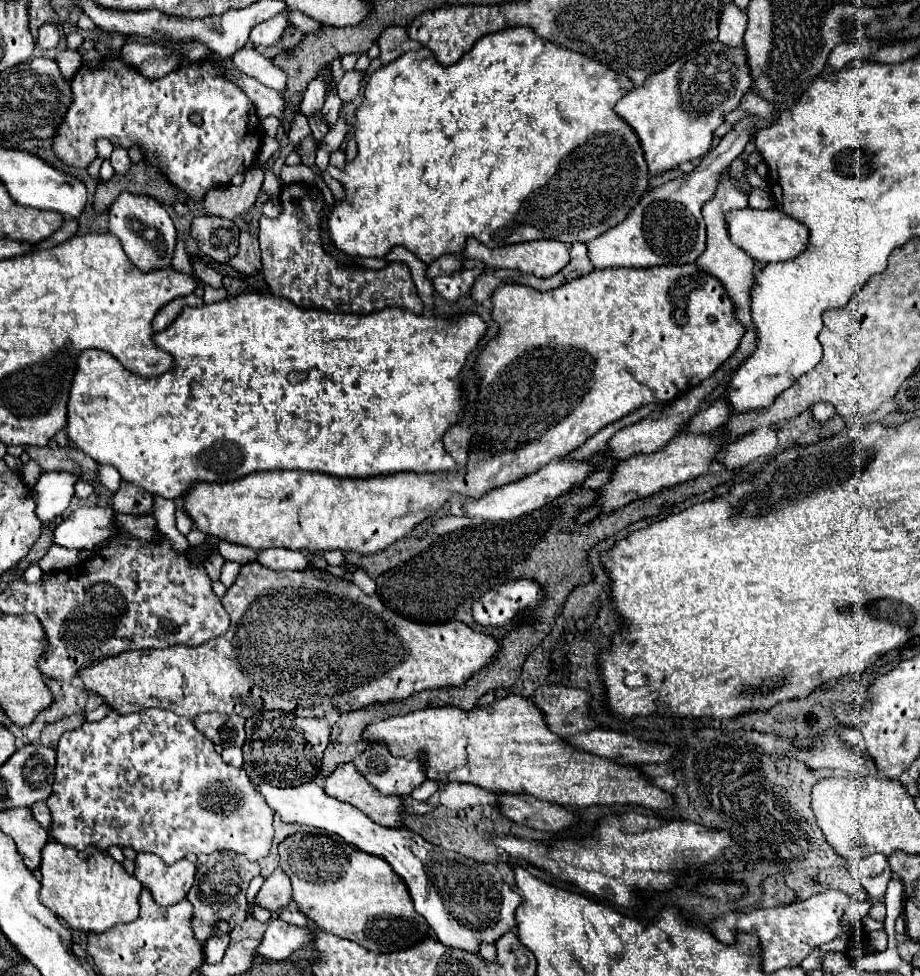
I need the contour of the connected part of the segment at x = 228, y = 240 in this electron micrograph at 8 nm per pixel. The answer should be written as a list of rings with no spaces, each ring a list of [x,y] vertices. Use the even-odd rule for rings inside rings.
[[[196,217],[192,221],[192,237],[200,251],[218,263],[228,263],[238,253],[238,233],[236,223],[224,217]]]

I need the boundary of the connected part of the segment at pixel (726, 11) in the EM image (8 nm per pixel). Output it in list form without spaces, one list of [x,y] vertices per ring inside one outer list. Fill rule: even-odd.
[[[724,3],[720,9],[720,25],[718,25],[718,41],[724,45],[742,45],[744,29],[748,17],[734,3]]]

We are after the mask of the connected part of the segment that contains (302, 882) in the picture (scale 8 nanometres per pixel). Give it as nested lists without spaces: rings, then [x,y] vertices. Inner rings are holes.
[[[296,833],[280,843],[280,867],[292,879],[292,899],[296,901],[300,911],[322,931],[354,941],[374,953],[402,951],[414,947],[426,937],[432,937],[430,925],[426,925],[424,917],[416,913],[414,903],[410,901],[410,893],[406,893],[406,885],[402,885],[402,879],[394,873],[394,869],[390,869],[390,865],[386,865],[382,857],[362,853],[356,847],[348,849],[350,851],[344,851],[332,835],[320,833]]]

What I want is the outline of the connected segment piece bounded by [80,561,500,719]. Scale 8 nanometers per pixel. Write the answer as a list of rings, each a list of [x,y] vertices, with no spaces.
[[[246,563],[234,585],[226,591],[226,595],[222,597],[222,605],[226,607],[232,623],[228,627],[228,631],[222,637],[214,637],[204,645],[198,647],[188,647],[188,645],[174,645],[174,647],[164,647],[164,649],[150,649],[150,651],[126,651],[122,655],[116,657],[108,657],[106,661],[94,663],[86,669],[80,671],[80,677],[84,681],[84,687],[96,695],[100,695],[114,711],[118,713],[138,713],[142,709],[164,709],[164,711],[172,711],[178,713],[180,717],[188,717],[194,719],[198,713],[236,713],[244,719],[254,717],[260,711],[266,709],[280,709],[280,711],[290,711],[298,717],[324,717],[328,713],[350,713],[354,709],[364,709],[366,705],[374,705],[374,703],[388,703],[388,701],[402,701],[406,697],[410,697],[412,693],[418,691],[426,691],[426,689],[442,689],[442,687],[454,687],[454,685],[464,685],[478,669],[486,669],[486,665],[490,665],[490,661],[494,661],[494,653],[498,653],[500,645],[494,637],[472,631],[466,623],[462,621],[446,621],[446,623],[418,623],[412,619],[404,619],[398,613],[390,611],[388,607],[384,607],[384,603],[378,599],[378,595],[364,595],[354,583],[346,581],[346,579],[338,579],[334,575],[330,575],[324,569],[316,569],[316,567],[308,567],[304,571],[272,571],[266,569],[260,563]]]

